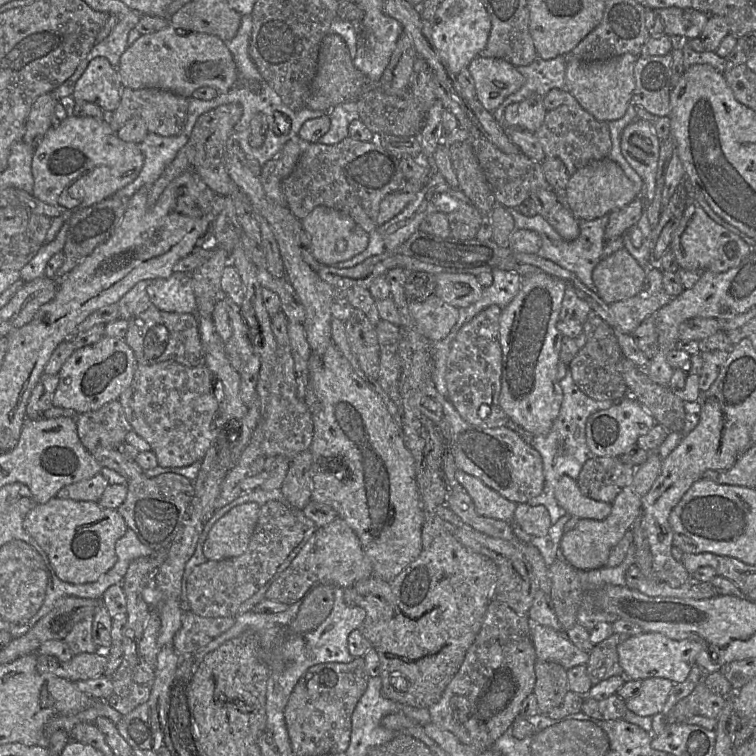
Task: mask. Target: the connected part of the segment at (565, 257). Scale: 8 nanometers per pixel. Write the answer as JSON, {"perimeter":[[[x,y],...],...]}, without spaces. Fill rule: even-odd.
{"perimeter":[[[507,208],[511,214],[516,229],[526,229],[536,232],[541,239],[541,246],[537,255],[548,259],[558,266],[573,273],[587,288],[596,292],[592,279],[592,273],[596,265],[602,259],[605,243],[605,229],[609,221],[609,214],[593,220],[578,220],[580,233],[573,241],[563,239],[556,230],[539,214],[524,216],[516,208]]]}

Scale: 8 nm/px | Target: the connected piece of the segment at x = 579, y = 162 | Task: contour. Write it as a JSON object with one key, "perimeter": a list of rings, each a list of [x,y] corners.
{"perimeter":[[[566,89],[564,102],[546,112],[542,125],[534,134],[546,157],[559,158],[569,175],[592,161],[608,157],[612,147],[608,123],[593,117]]]}

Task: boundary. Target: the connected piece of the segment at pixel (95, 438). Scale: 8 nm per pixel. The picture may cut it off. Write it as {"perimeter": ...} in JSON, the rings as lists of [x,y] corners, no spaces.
{"perimeter":[[[117,400],[106,403],[98,410],[79,414],[76,425],[78,438],[88,451],[97,447],[118,448],[132,430]]]}

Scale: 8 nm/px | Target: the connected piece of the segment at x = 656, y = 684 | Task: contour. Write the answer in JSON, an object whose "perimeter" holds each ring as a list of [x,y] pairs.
{"perimeter":[[[663,678],[642,681],[639,694],[625,701],[627,709],[642,717],[652,717],[662,712],[674,683]]]}

